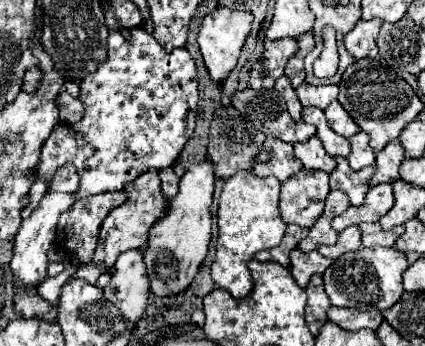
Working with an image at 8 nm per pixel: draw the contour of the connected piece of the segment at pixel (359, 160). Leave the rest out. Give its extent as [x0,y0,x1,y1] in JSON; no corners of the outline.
[348,131,376,171]

